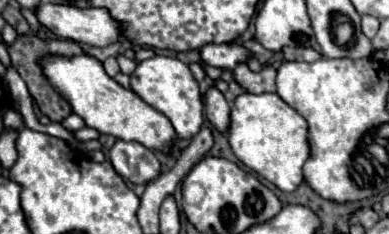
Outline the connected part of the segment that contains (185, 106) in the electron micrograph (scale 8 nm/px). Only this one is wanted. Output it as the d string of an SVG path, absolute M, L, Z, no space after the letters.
M155 56L149 60L143 60L137 64L137 70L131 74L131 90L147 102L151 108L165 114L173 128L177 138L187 140L193 138L201 126L203 126L203 102L201 102L201 90L197 80L193 78L187 64L183 64L177 58L171 56Z

